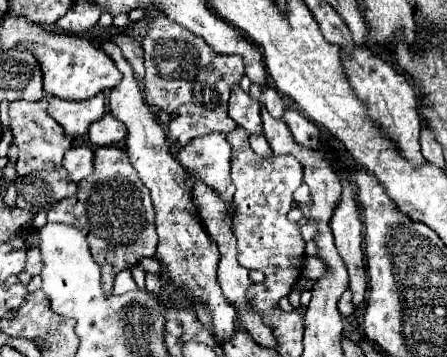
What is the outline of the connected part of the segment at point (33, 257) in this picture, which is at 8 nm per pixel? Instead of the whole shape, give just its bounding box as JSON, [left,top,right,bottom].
[24,248,42,276]

